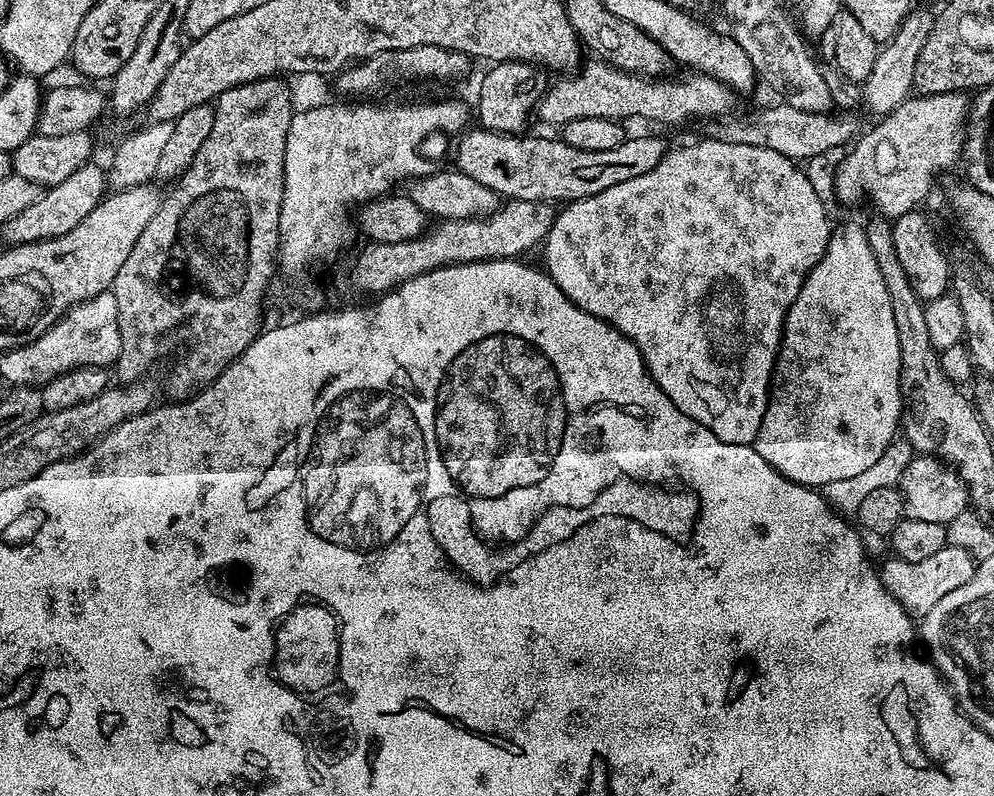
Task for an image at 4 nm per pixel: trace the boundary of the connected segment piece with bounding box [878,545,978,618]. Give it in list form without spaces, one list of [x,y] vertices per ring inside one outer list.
[[[949,545],[938,550],[938,554],[934,554],[931,558],[924,559],[923,562],[906,562],[888,558],[884,565],[879,565],[878,571],[884,589],[907,610],[908,615],[922,618],[930,614],[930,610],[934,610],[934,605],[940,599],[946,598],[950,590],[958,590],[958,586],[966,586],[966,582],[974,578],[977,563],[973,556],[966,554],[966,550]]]

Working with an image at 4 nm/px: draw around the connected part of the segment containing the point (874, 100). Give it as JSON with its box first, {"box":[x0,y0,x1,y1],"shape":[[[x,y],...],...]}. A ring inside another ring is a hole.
{"box":[862,7,933,118],"shape":[[[917,7],[909,12],[908,17],[900,24],[900,29],[892,35],[892,39],[879,49],[874,70],[870,78],[862,82],[862,104],[873,112],[874,117],[883,118],[892,112],[900,103],[911,97],[914,92],[914,70],[918,62],[918,54],[922,54],[922,46],[926,46],[926,38],[932,29],[933,13]]]}

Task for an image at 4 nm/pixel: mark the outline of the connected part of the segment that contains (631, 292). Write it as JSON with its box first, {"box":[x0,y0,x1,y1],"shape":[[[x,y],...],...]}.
{"box":[542,139,830,445],"shape":[[[703,139],[697,144],[676,148],[673,152],[672,149],[667,151],[662,162],[654,166],[654,170],[641,174],[639,178],[618,182],[618,186],[610,186],[610,190],[602,190],[602,194],[565,203],[557,211],[556,221],[552,223],[548,239],[542,245],[543,267],[548,277],[558,286],[558,290],[562,290],[562,294],[566,294],[566,298],[570,298],[574,306],[617,328],[638,346],[644,365],[648,367],[654,382],[658,382],[666,398],[670,398],[670,402],[674,402],[674,406],[678,406],[682,414],[706,426],[706,430],[722,438],[722,442],[755,445],[762,418],[766,414],[772,373],[776,370],[776,356],[780,352],[780,339],[784,333],[784,319],[794,298],[798,298],[798,290],[802,290],[806,278],[828,246],[830,223],[828,224],[828,212],[824,209],[811,178],[800,169],[803,167],[778,154],[778,150]]]}

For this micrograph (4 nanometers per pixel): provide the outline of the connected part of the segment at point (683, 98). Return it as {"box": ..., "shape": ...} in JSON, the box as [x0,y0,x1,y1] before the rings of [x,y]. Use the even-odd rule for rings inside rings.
{"box":[538,58,738,126],"shape":[[[592,58],[586,64],[575,74],[565,75],[568,76],[565,80],[558,81],[552,89],[548,88],[543,93],[538,103],[538,116],[540,114],[546,123],[563,126],[574,118],[606,118],[628,122],[631,116],[641,116],[656,124],[676,124],[691,116],[711,122],[729,115],[738,99],[736,92],[713,76],[688,74],[690,76],[680,76],[677,80],[645,78],[633,72],[624,72],[599,58]]]}

